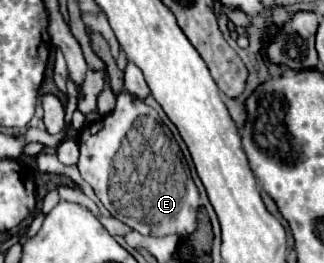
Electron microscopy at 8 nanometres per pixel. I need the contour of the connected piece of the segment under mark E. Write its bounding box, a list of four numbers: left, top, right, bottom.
[78,95,198,235]

